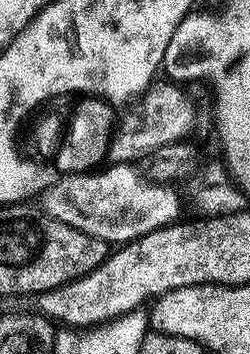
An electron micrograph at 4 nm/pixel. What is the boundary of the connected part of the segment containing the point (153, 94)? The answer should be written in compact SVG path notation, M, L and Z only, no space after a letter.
M169 80L153 81L144 92L140 110L128 115L121 125L117 125L109 148L111 163L138 162L136 160L145 159L166 145L179 143L189 137L187 135L196 122L196 108L181 90L177 83Z

